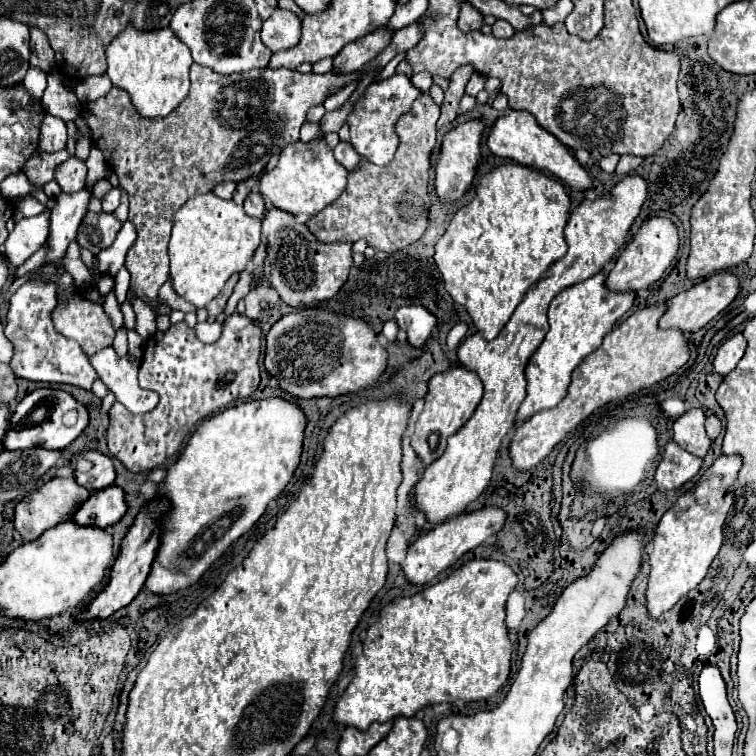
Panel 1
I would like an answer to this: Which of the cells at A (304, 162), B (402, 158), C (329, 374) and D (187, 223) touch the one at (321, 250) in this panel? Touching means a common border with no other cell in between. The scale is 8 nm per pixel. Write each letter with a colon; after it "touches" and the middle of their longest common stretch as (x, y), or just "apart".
A: touches (282, 210)
B: touches (324, 241)
C: touches (309, 306)
D: touches (261, 229)

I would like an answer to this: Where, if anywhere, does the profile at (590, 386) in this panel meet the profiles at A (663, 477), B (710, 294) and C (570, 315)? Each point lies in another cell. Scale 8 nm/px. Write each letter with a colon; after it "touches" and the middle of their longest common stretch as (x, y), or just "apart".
A: apart
B: touches (669, 328)
C: touches (570, 379)

